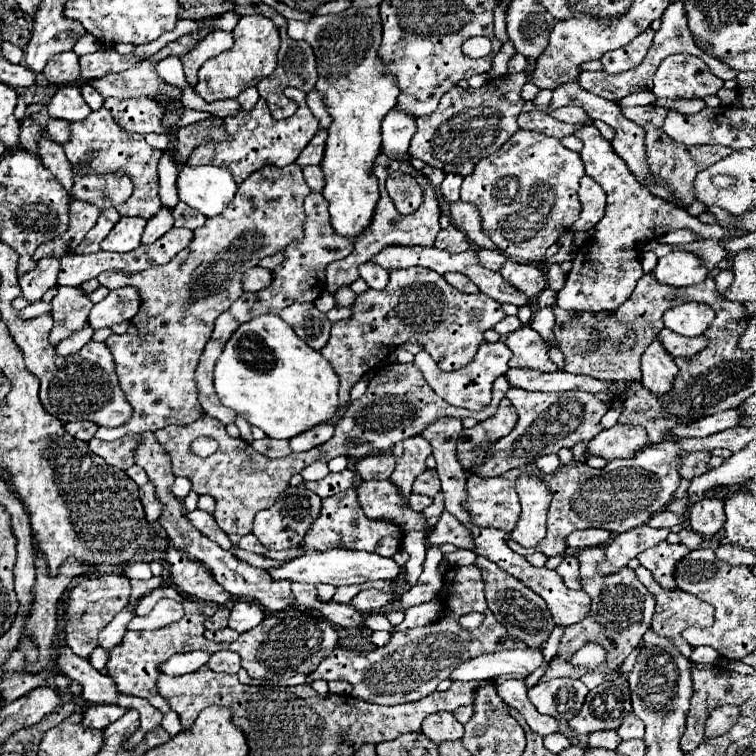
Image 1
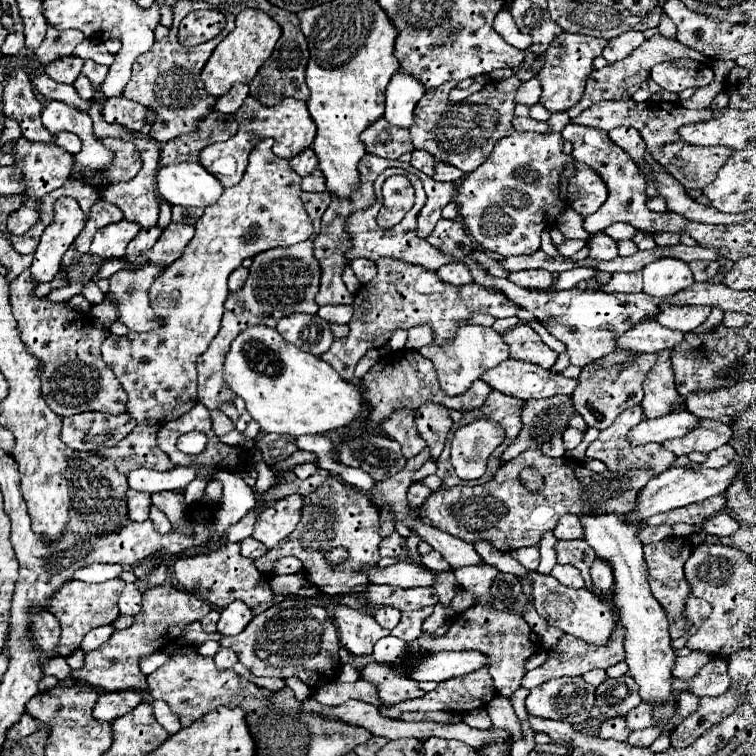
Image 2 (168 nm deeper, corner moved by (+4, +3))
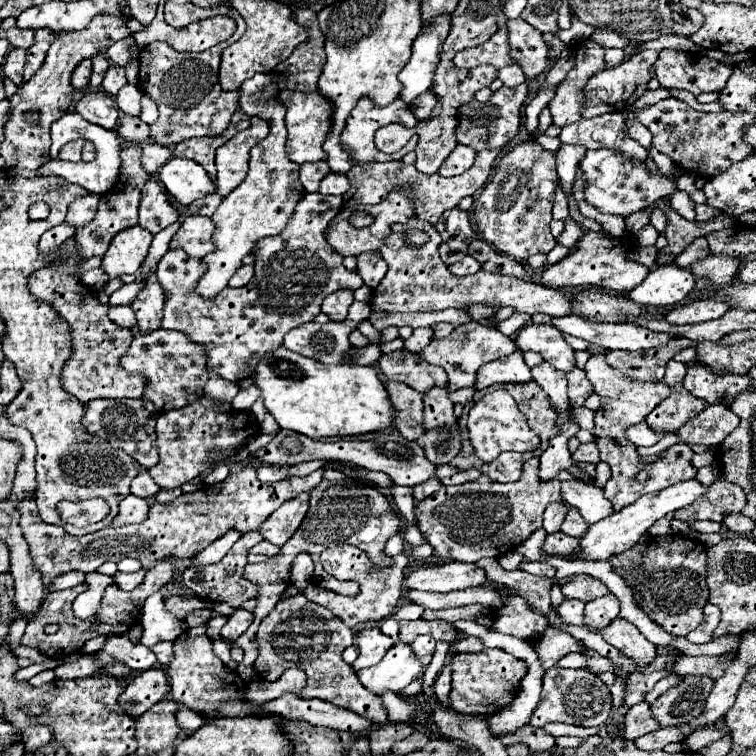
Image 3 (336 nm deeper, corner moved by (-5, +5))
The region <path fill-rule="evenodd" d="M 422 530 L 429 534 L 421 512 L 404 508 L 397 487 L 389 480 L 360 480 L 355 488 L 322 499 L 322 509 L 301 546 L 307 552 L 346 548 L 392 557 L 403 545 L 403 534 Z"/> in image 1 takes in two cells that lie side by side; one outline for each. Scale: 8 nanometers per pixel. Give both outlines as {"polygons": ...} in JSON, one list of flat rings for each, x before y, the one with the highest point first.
{"polygons":[[[360,480,355,491,367,518,396,523,403,534,412,530,422,530,427,535,431,532,425,527,421,512,404,508,397,487,389,480]],[[355,488,322,499,322,509,313,527,308,531,301,546,307,552,346,548,355,551,374,552,382,557,392,557,403,545,403,531,399,525,384,519,370,519,357,499]]]}

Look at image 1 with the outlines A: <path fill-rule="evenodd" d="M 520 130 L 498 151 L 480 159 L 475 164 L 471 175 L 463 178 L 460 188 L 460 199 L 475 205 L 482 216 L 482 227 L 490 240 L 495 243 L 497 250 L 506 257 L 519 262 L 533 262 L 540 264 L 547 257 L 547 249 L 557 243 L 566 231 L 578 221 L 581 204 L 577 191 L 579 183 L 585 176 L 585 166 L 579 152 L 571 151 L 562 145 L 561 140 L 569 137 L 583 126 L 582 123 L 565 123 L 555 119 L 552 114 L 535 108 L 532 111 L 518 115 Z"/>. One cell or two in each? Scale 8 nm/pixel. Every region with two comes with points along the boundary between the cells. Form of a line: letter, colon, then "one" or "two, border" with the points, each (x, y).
A: two, border (520, 129), (541, 132), (548, 136), (557, 137), (560, 140)

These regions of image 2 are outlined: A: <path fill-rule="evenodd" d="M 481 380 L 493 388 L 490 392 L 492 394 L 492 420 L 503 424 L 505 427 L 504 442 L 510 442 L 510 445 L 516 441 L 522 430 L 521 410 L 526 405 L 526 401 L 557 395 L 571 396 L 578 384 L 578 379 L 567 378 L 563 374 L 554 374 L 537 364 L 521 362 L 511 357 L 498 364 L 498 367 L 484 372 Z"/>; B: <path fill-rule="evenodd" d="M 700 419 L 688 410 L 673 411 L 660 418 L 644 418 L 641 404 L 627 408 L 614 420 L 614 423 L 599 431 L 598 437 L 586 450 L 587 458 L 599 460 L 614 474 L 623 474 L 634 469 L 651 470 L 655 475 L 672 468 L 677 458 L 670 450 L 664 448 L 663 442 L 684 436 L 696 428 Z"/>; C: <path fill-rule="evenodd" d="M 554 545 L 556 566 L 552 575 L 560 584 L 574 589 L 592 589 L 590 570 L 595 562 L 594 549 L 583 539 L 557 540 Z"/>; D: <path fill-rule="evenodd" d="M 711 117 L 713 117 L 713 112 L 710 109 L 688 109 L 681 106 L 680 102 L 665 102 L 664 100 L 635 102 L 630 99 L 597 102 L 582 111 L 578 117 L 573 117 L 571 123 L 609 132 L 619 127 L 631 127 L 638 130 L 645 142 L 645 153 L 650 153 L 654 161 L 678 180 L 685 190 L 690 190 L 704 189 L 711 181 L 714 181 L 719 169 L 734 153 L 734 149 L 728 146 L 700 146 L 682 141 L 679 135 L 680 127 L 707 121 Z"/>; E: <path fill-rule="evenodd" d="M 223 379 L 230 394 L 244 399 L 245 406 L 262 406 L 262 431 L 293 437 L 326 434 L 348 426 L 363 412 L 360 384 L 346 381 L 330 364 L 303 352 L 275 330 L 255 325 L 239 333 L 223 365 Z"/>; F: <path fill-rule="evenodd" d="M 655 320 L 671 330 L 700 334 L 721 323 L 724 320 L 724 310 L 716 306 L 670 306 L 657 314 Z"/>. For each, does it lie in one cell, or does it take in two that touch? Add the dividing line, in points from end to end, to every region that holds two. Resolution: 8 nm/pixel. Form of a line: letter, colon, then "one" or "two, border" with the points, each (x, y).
A: two, border (493, 389), (509, 394), (525, 401)
B: two, border (643, 417), (630, 430), (626, 438), (634, 445), (648, 442), (662, 444)
C: two, border (557, 564), (560, 562), (573, 565), (578, 570), (585, 586)
D: one
E: one
F: two, border (710, 307), (708, 316), (691, 332)

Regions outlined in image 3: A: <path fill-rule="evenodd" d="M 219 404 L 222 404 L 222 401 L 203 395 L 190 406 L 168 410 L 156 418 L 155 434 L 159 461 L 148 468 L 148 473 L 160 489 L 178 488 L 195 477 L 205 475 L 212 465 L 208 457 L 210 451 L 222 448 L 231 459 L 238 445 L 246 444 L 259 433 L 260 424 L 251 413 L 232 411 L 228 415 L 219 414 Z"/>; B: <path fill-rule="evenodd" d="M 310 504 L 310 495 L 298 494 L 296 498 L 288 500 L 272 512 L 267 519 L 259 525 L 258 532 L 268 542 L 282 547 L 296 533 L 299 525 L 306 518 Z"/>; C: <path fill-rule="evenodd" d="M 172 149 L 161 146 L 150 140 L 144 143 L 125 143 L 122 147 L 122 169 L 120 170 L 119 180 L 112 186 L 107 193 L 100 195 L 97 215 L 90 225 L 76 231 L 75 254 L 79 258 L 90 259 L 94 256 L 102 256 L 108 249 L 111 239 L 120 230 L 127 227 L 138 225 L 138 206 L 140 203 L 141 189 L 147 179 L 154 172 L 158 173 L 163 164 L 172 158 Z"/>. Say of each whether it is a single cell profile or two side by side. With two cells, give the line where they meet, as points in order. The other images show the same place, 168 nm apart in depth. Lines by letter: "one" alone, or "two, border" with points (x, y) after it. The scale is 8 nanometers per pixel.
A: one
B: one
C: two, border (141, 144), (139, 146), (141, 152), (140, 165), (150, 175)

